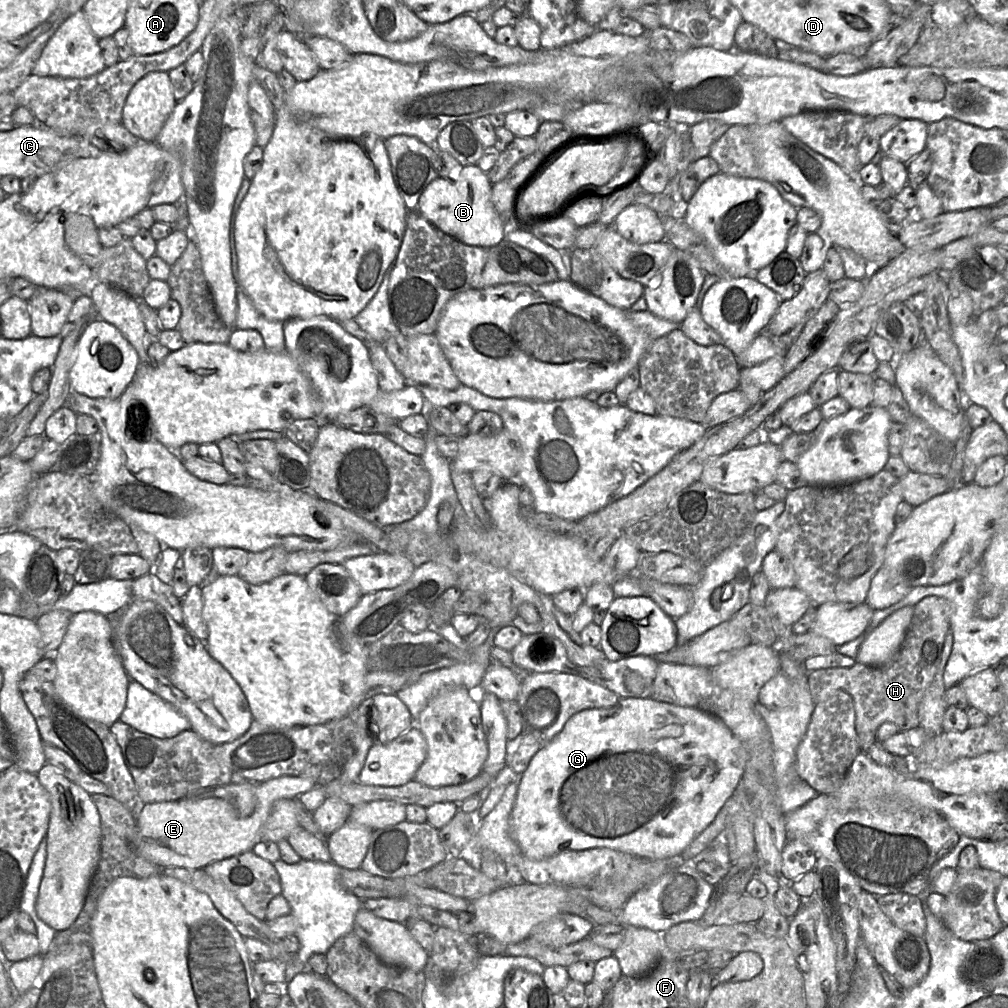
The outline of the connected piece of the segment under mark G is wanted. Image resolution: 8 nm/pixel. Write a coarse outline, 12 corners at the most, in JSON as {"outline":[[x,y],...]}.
{"outline":[[648,698],[574,714],[518,776],[521,853],[680,857],[748,750]]}

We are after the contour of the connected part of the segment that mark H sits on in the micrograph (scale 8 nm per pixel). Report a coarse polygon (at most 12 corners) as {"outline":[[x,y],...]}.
{"outline":[[947,599],[914,605],[888,664],[808,672],[814,704],[851,695],[859,752],[884,722],[918,727],[941,662]]}

